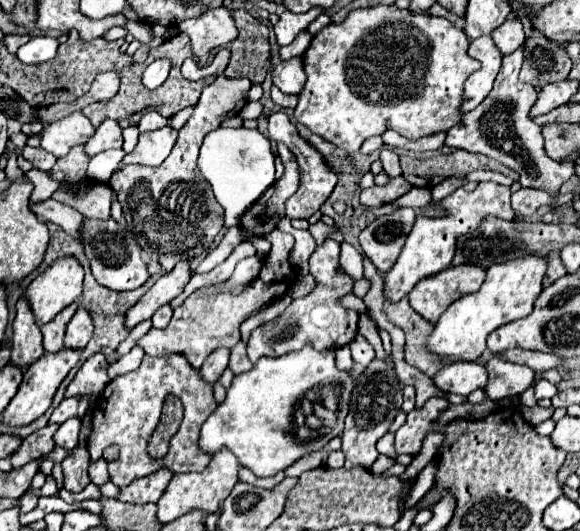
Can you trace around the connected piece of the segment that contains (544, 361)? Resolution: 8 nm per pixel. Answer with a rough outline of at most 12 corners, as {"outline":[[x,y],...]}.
{"outline":[[522,348],[500,354],[508,362],[526,364],[534,372],[562,366],[562,358]]}

